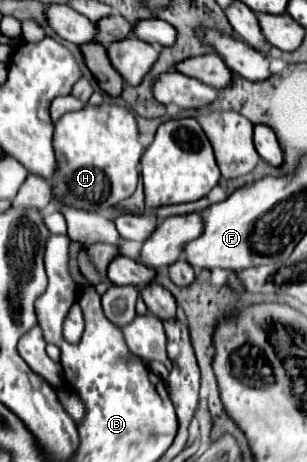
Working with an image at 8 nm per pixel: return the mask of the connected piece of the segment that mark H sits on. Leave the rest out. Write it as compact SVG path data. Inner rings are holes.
M101 104L67 112L55 122L53 146L61 166L53 194L63 202L81 206L81 210L97 212L97 208L115 206L135 192L143 146L139 142L137 120L125 106Z

